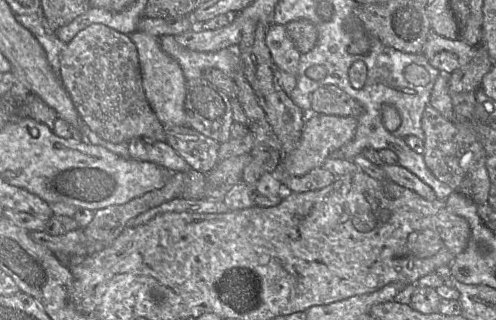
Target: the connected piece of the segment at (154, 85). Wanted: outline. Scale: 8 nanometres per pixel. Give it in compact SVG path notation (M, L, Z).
M139 31L129 37L137 48L142 86L155 115L162 125L186 126L184 101L187 80L179 63L162 50L159 38Z

